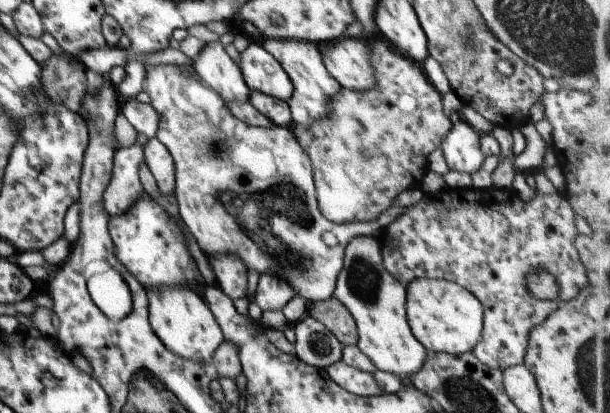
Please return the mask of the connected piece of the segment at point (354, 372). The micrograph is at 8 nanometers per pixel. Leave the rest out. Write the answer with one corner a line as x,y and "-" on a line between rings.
342,359
327,366
325,369
329,374
329,378
338,386
350,392
350,394
361,397
377,397
378,395
386,394
376,382
372,373
354,368
346,364

